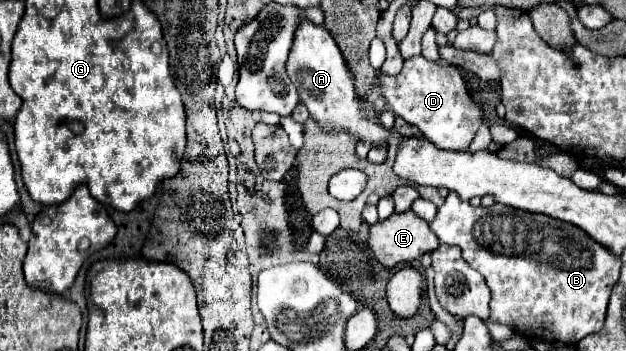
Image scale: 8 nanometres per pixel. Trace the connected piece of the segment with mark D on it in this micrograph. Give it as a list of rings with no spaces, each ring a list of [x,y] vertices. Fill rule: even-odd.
[[[424,56],[404,60],[404,68],[396,76],[380,74],[382,96],[388,108],[416,126],[432,144],[444,150],[468,150],[478,126],[482,124],[482,110],[472,102],[460,72],[454,66],[430,62]]]

